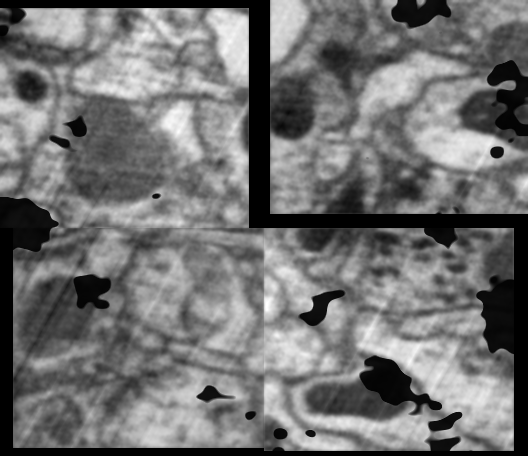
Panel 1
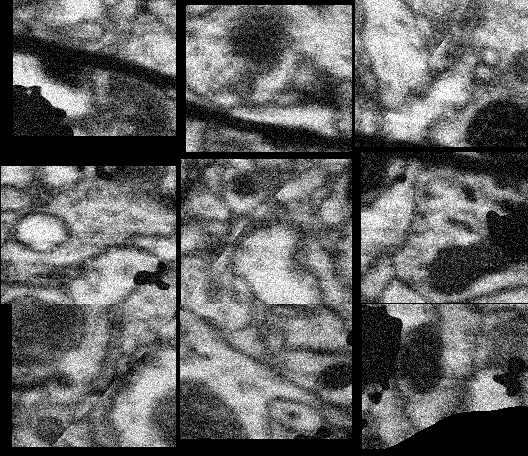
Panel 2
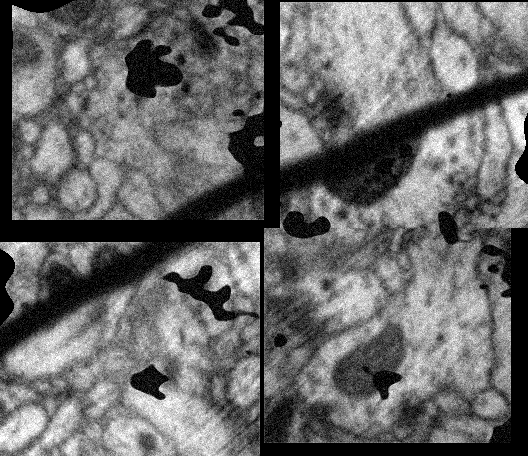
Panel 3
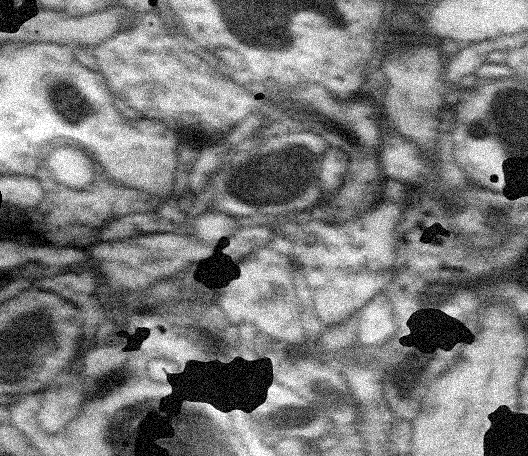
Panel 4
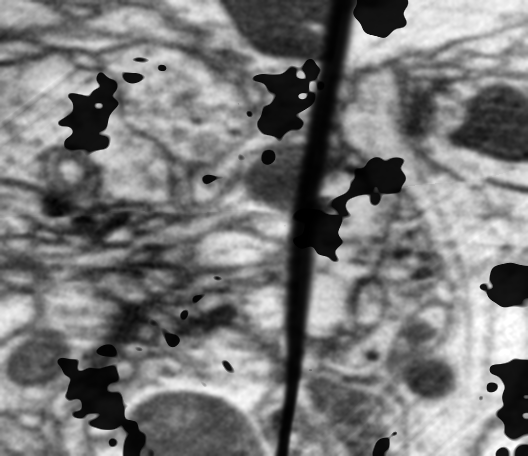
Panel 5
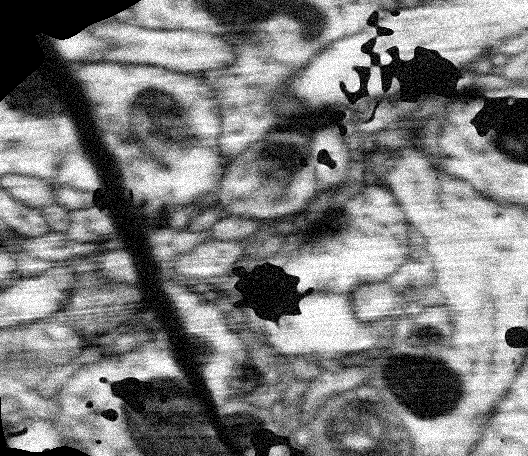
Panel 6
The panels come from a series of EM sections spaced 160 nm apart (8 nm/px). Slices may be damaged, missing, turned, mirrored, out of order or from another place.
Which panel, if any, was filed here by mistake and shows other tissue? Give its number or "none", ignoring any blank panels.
3

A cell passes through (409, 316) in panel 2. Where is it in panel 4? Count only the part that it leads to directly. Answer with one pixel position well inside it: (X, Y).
(378, 326)

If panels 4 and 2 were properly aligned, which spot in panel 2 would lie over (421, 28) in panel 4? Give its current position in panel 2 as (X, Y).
(412, 48)

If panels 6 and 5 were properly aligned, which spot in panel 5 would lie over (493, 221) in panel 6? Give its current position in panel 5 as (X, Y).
(498, 211)

